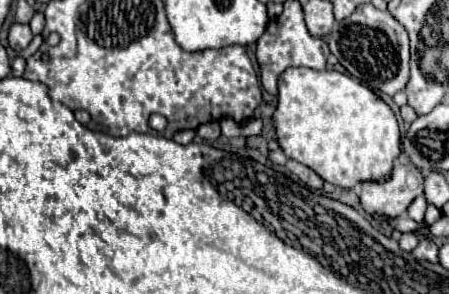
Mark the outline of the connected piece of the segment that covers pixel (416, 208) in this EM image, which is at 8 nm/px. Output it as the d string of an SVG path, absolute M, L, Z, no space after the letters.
M421 195L421 197L417 197L411 205L409 205L409 217L413 219L413 221L417 221L417 223L423 223L425 219L423 219L423 215L425 215L425 209L427 209L427 201L425 201L425 197Z

